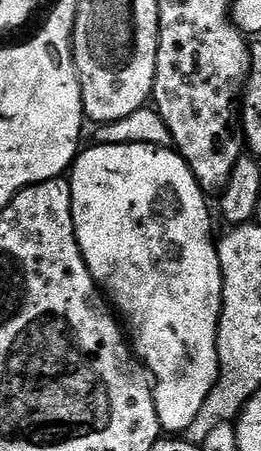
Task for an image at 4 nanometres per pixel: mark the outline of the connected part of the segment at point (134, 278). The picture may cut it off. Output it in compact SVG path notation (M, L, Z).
M101 143L92 145L89 151L81 150L70 168L70 182L72 184L74 233L78 237L80 252L90 269L92 280L96 282L96 286L107 296L111 306L118 312L130 336L132 350L136 352L137 359L147 367L149 376L154 380L155 411L158 413L161 432L170 435L183 434L197 419L210 392L217 386L220 376L220 364L217 361L217 329L220 326L221 305L224 299L224 278L220 268L218 243L215 238L212 240L212 215L208 212L209 200L179 151L155 143Z

